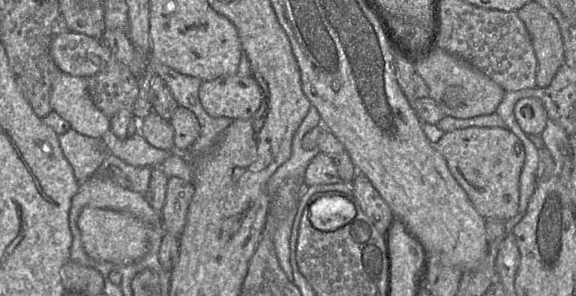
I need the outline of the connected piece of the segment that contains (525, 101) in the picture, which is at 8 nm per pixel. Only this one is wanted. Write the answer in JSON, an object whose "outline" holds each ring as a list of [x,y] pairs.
{"outline":[[[535,97],[519,99],[513,111],[524,133],[541,134],[549,120],[543,103]]]}

